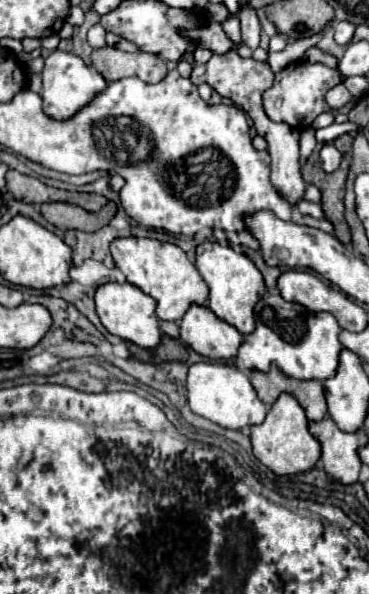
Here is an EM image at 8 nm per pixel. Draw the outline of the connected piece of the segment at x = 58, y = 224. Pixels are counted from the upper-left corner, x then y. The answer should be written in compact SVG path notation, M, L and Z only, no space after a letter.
M51 202L51 204L41 204L41 214L43 218L53 224L59 230L83 230L83 232L95 232L109 224L109 220L115 216L117 204L109 202L103 210L91 214L85 212L83 208L77 208L73 204L65 202Z

